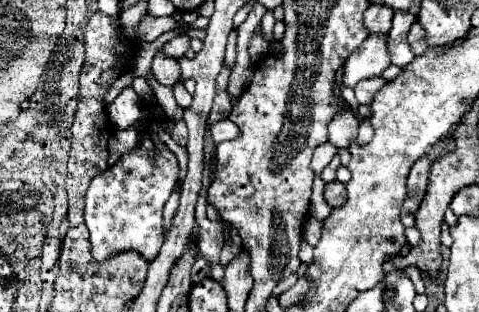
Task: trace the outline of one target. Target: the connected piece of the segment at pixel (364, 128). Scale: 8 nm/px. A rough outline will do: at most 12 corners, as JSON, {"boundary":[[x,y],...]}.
{"boundary":[[359,120],[357,144],[367,144],[373,136],[371,124]]}

